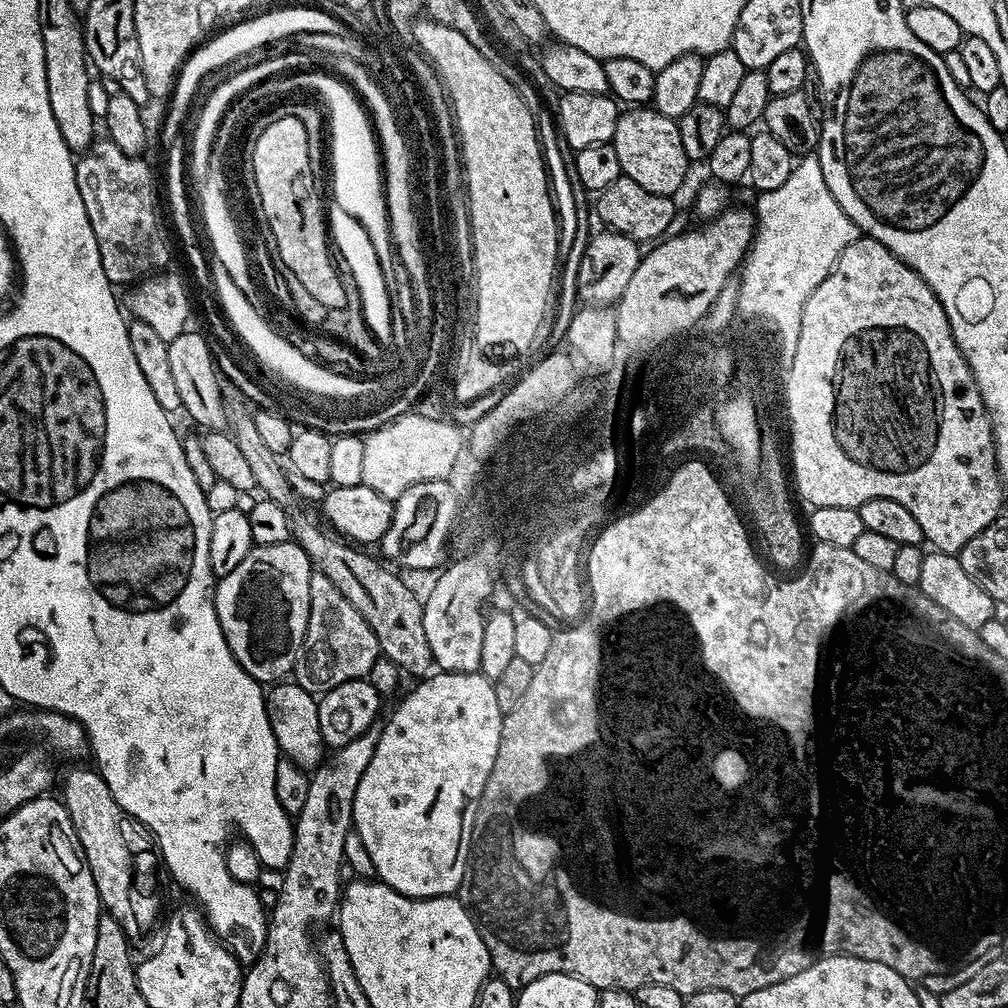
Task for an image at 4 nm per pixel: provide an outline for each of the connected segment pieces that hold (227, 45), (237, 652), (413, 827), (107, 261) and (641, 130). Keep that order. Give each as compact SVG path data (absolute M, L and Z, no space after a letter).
M288 6L272 10L256 18L254 16L247 17L236 24L232 24L229 28L221 29L200 47L197 47L192 55L185 60L185 64L177 75L176 86L169 101L171 103L170 108L162 128L163 140L170 144L177 138L192 98L206 75L218 68L223 69L227 67L227 64L234 58L238 58L240 54L246 54L246 52L270 46L272 42L282 40L296 31L299 33L301 28L307 27L308 25L306 24L310 23L315 16L316 12L314 9L304 6Z
M291 539L274 546L255 545L248 551L246 558L242 558L242 562L238 562L238 566L234 566L234 570L230 570L230 574L219 577L216 584L216 613L218 614L218 622L222 626L222 634L226 638L226 642L230 646L230 650L234 654L236 661L247 670L255 680L260 681L261 685L271 686L277 682L283 681L284 676L293 671L297 660L300 658L300 649L304 646L304 635L306 634L306 626L310 618L310 578L314 574L314 569L310 558L306 554L306 550L302 550L302 546L293 542Z
M437 671L420 684L396 709L392 717L380 728L378 746L374 746L374 758L370 758L370 766L366 766L366 774L362 774L362 782L358 782L358 794L354 794L354 810L352 822L354 830L362 838L366 850L370 854L376 876L396 892L404 896L427 898L429 896L450 896L464 882L464 871L468 869L468 857L472 851L472 831L474 818L478 814L478 806L482 798L482 790L486 790L486 782L490 778L490 770L494 770L494 758L498 758L498 742L502 734L504 716L499 712L495 698L495 683L487 680L481 672L442 672Z
M96 138L86 151L75 157L74 163L78 194L82 194L82 206L86 206L86 218L90 218L90 230L94 230L98 258L102 258L102 270L108 281L114 286L131 286L145 276L167 269L164 267L172 260L172 248L168 245L168 236L156 213L156 180L152 177L151 166L144 158L126 154L126 150L118 150L112 140Z
M632 106L621 111L612 145L618 150L621 173L638 182L642 190L650 190L650 194L675 197L688 176L690 161L686 150L682 150L679 123L658 114L651 106Z

